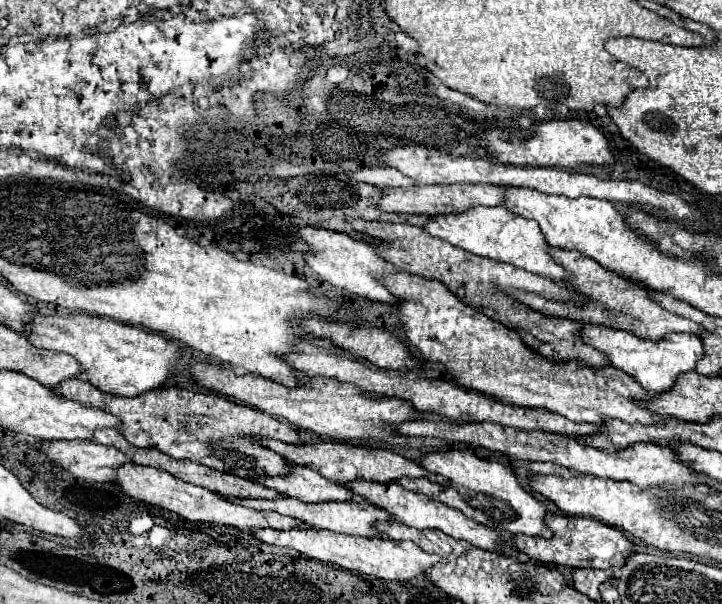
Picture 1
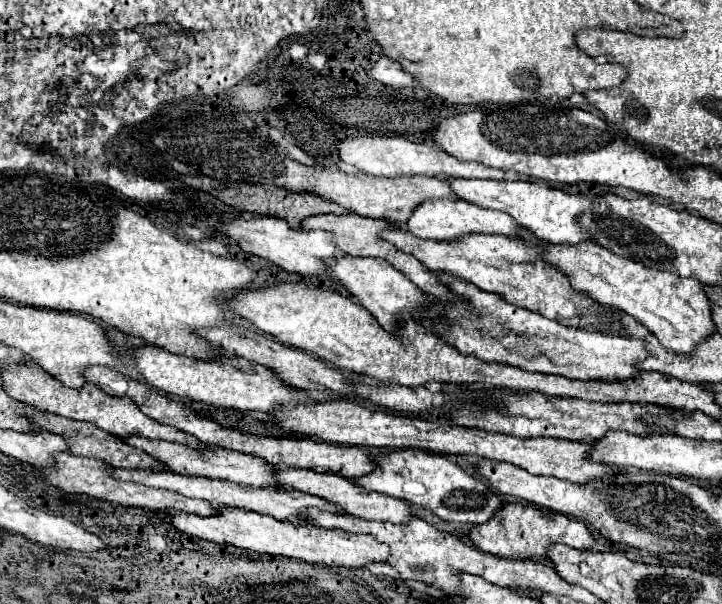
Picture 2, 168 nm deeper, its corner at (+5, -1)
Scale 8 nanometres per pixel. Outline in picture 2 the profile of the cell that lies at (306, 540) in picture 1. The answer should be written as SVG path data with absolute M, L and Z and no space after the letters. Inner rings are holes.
M218 508L218 516L200 518L194 514L170 514L172 524L186 534L196 538L204 538L218 544L234 544L246 550L254 550L260 554L274 554L274 556L288 556L300 558L304 562L316 562L324 566L344 566L344 568L364 568L376 562L388 562L390 548L388 544L378 542L370 534L350 534L344 530L328 530L320 526L294 526L288 522L274 520L270 516L262 516L256 512L246 512L238 508Z

